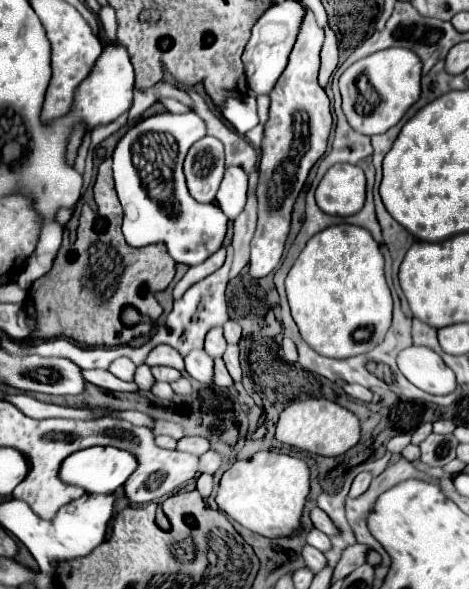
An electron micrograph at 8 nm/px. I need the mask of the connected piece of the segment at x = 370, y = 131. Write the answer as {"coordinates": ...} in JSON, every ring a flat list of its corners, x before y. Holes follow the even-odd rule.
{"coordinates":[[387,48,387,50,373,52,365,58,357,60,355,64,351,64,341,74,339,88,341,88,341,96,343,96,343,112,349,120,349,124,357,132,367,134,367,136,383,134,403,118,403,114,409,110,411,104,415,104,419,100,419,94,421,94,421,60,417,60,417,54,409,52,407,48],[361,74,367,76,369,84,377,92,377,96,379,96,377,104,373,100,361,98,359,88,357,88,357,78]]}

